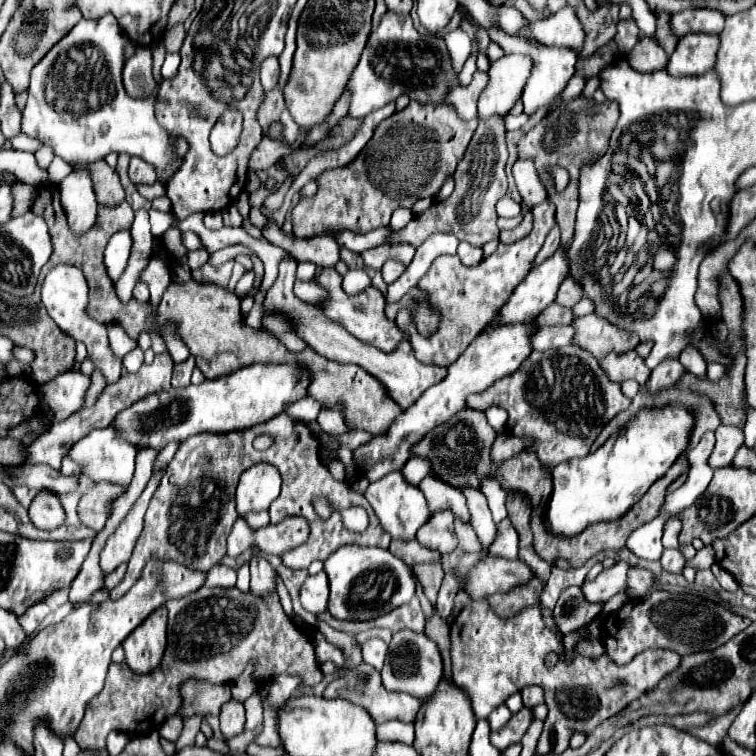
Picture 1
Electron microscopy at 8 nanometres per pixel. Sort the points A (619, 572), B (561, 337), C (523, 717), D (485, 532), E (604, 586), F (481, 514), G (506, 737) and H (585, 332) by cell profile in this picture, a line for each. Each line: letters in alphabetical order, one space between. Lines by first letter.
A E
B
C G
D F
H

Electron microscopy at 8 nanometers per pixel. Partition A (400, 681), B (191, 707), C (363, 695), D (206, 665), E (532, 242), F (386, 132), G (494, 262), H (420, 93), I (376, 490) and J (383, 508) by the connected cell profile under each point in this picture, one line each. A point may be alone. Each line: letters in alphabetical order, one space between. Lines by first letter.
A
B
C
D
E G
F
H
I J

